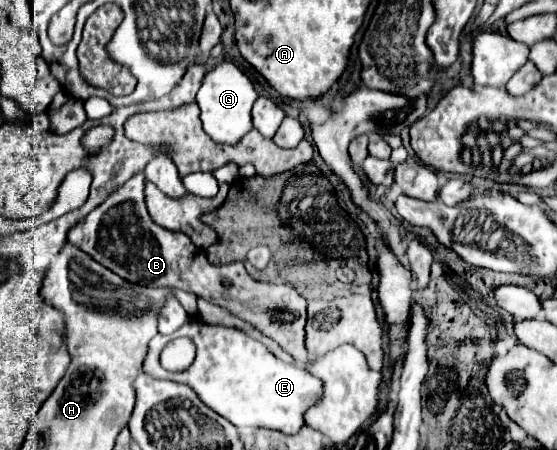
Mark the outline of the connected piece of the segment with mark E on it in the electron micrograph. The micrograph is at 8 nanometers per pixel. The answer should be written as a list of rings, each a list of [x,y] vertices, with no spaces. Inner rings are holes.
[[[198,316],[184,324],[174,336],[156,334],[150,340],[142,372],[190,386],[206,406],[228,418],[238,428],[272,428],[284,434],[298,434],[300,428],[306,426],[306,410],[322,398],[320,378],[308,374],[304,368],[278,360],[266,350],[264,344],[252,340],[244,332],[236,328],[208,326]],[[182,336],[194,342],[196,360],[184,372],[168,372],[160,366],[160,352],[170,340]]]

